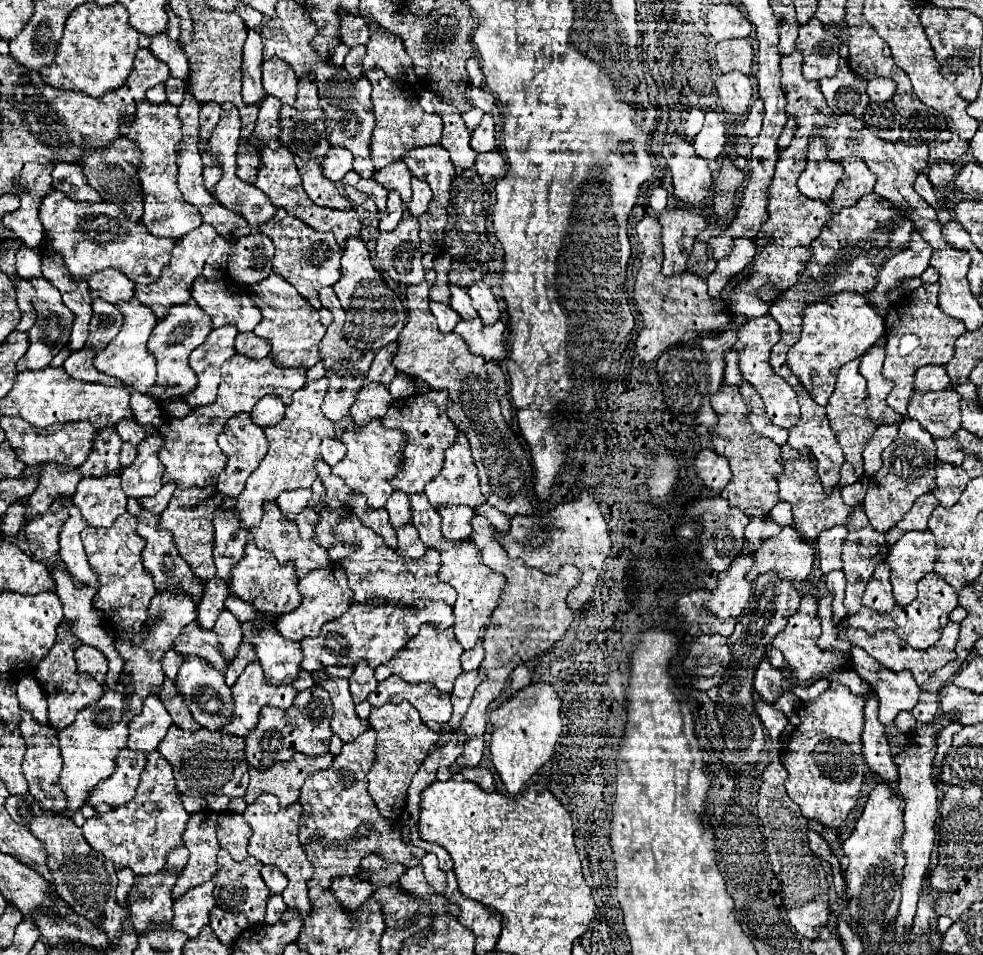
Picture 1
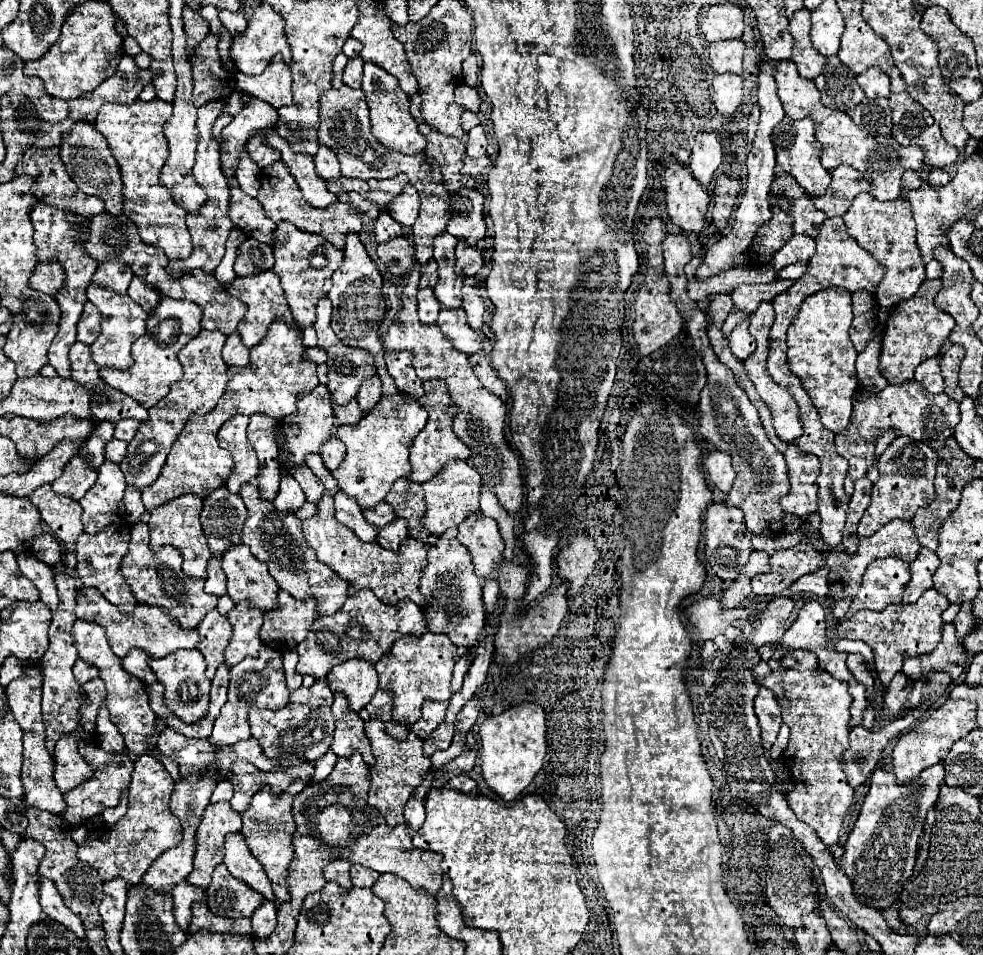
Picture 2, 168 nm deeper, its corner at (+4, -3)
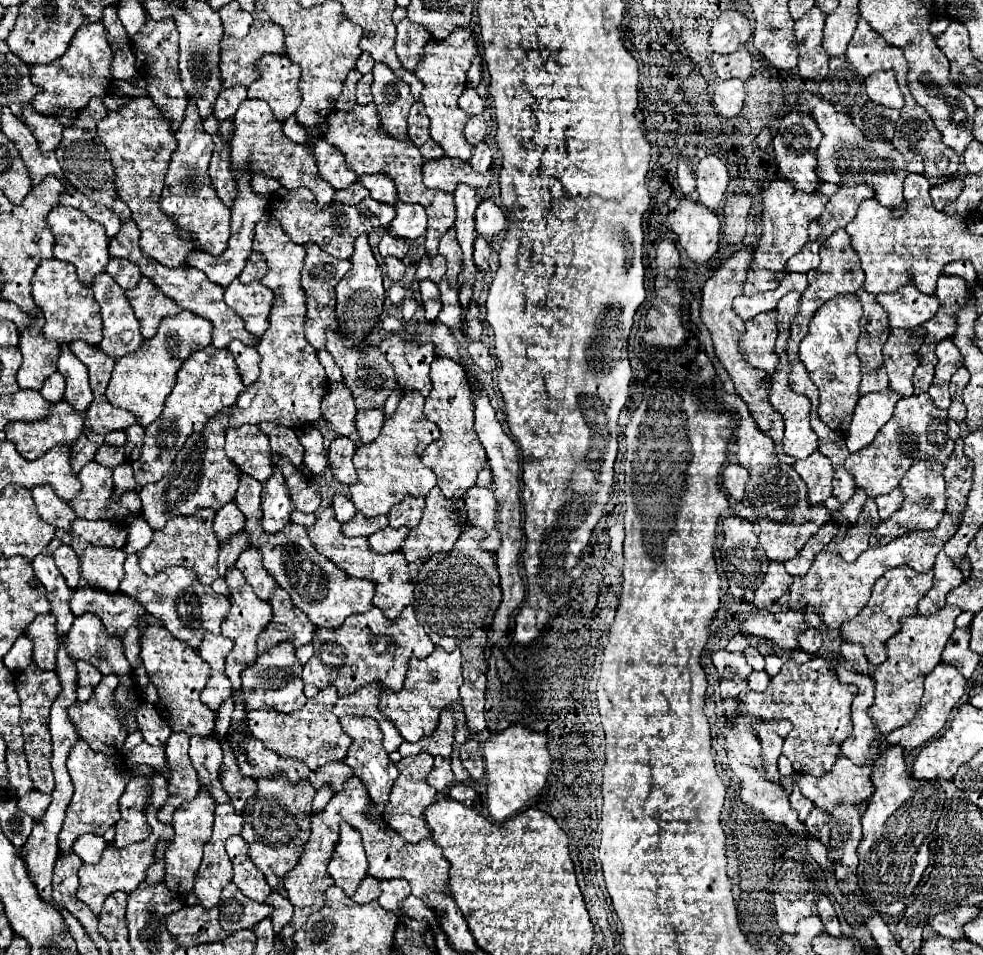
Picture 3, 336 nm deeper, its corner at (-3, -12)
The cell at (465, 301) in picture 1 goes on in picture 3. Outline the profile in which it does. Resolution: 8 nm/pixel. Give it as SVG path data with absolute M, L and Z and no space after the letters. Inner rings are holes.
M449 229L443 237L441 237L441 243L439 243L439 253L445 257L447 261L447 281L449 281L449 287L461 291L461 283L459 283L459 273L461 273L461 263L463 263L463 257L461 257L461 247L457 245L457 239L455 239L455 231Z

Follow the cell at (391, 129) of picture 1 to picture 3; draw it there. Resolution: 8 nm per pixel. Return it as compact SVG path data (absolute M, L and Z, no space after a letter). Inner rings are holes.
M375 63L371 93L381 117L381 129L393 139L411 143L407 135L407 115L415 99L409 87L395 77L385 63Z

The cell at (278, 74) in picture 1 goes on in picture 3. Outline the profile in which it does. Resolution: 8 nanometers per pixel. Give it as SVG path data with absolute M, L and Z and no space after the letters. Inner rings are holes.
M265 55L257 61L261 79L247 87L249 99L263 99L277 121L285 121L295 115L301 105L299 75L301 69L285 55Z

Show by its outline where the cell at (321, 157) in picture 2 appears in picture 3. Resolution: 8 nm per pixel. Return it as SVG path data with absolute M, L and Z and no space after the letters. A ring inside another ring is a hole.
M321 139L315 149L313 155L317 159L317 167L321 177L333 185L333 189L343 189L349 187L351 183L357 181L355 173L351 169L347 169L345 157L341 151L337 151L335 147L331 147L325 139Z

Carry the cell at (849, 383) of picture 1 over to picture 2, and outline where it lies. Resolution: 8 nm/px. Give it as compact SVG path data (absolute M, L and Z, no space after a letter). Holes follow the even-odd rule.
M916 380L899 385L888 385L877 396L864 400L852 400L852 420L844 432L836 436L836 452L850 462L848 476L854 480L864 478L868 468L874 464L874 444L884 430L894 430L896 436L910 436L912 440L926 442L930 448L938 450L952 436L954 426L960 420L958 402L950 400L946 394L930 396L922 390Z

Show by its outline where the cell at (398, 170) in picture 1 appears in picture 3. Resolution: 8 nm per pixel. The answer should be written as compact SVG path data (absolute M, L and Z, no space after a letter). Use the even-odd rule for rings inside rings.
M365 175L361 177L361 183L371 191L371 199L395 205L397 203L397 191L389 177L385 175Z

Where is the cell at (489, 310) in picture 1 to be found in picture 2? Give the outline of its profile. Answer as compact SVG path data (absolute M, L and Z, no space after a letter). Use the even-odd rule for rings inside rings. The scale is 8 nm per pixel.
M466 284L462 288L462 308L466 312L466 322L472 330L480 330L486 326L486 322L490 320L488 314L488 306L486 302L476 294L476 288Z

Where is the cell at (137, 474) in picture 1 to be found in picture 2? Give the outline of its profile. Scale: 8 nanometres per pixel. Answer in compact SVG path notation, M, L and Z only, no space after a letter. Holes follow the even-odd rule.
M200 330L200 334L178 352L178 360L180 360L182 372L184 372L182 378L178 382L170 384L170 392L156 406L152 406L148 410L148 420L140 424L136 436L128 444L126 458L120 462L120 468L130 486L136 486L138 490L142 490L148 484L152 484L160 476L166 456L168 456L176 436L184 428L186 420L190 418L190 414L202 416L202 414L214 410L216 400L224 394L224 388L228 384L228 374L226 374L228 366L222 360L224 342L226 342L226 334Z

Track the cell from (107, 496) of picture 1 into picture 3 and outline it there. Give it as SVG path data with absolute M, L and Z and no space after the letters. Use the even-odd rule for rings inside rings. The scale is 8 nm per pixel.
M123 463L119 467L113 469L113 501L117 503L121 499L121 495L125 495L125 491L133 491L137 487L135 479L133 479L133 469L129 463Z

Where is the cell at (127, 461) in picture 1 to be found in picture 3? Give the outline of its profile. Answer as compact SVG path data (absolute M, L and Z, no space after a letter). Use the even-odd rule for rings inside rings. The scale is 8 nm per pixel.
M101 445L97 455L95 455L95 461L109 467L109 469L115 469L117 465L125 463L125 451L123 447L109 447L109 445Z

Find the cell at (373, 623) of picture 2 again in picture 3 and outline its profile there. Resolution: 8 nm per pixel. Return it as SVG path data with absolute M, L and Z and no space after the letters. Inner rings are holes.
M411 605L403 609L397 621L389 621L377 607L371 607L365 613L353 613L337 629L317 629L313 635L313 645L315 653L303 667L303 683L315 685L317 689L333 685L339 695L353 693L357 687L371 681L379 681L391 691L399 691L403 687L409 659L425 659L433 651L433 643L417 623Z

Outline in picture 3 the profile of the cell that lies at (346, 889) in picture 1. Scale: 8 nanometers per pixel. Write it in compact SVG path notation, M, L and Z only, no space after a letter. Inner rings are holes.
M341 825L341 837L327 871L335 885L345 891L345 895L351 897L357 891L359 881L367 875L367 857L359 831L349 825Z

